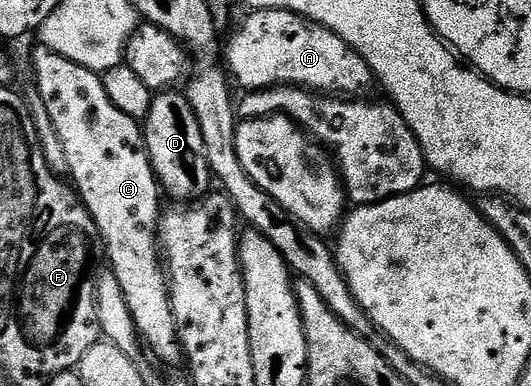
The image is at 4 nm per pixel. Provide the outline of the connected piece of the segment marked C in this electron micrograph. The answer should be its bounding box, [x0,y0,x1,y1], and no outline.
[32,48,184,366]

